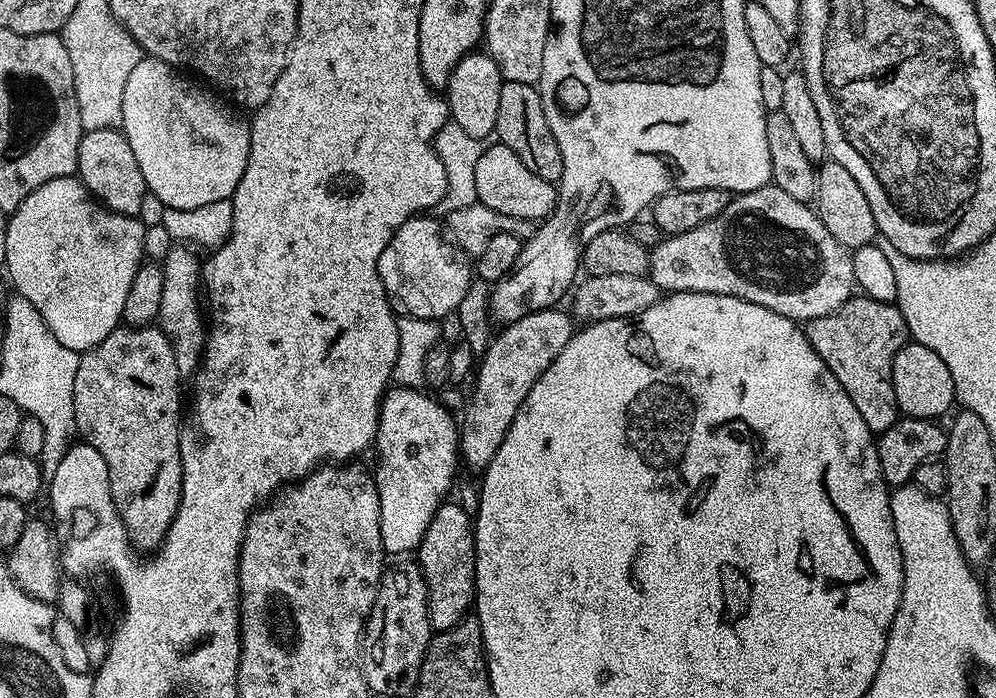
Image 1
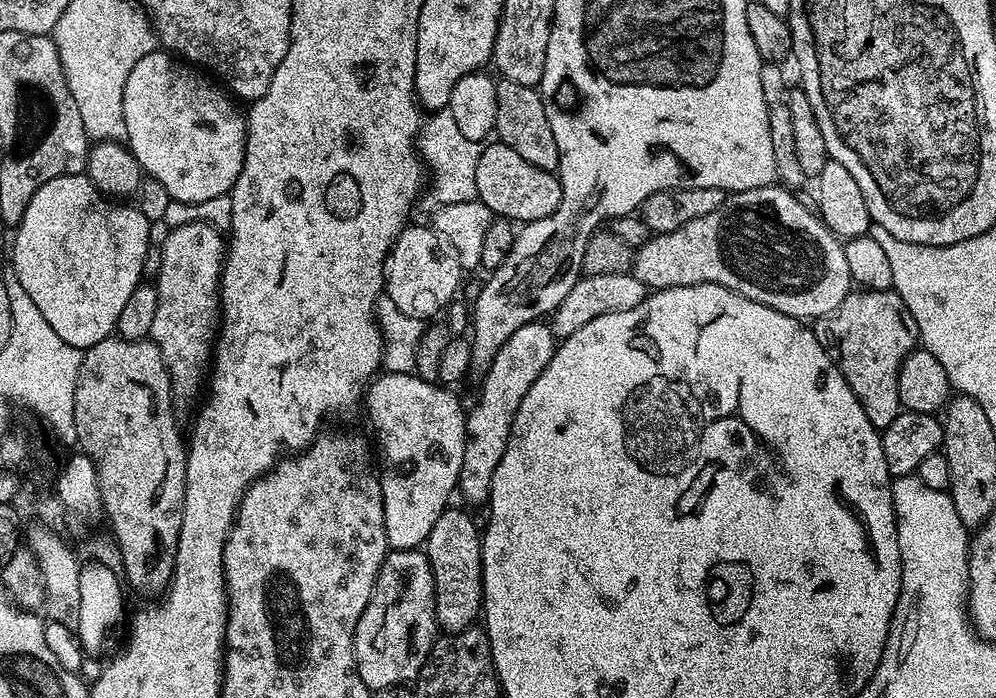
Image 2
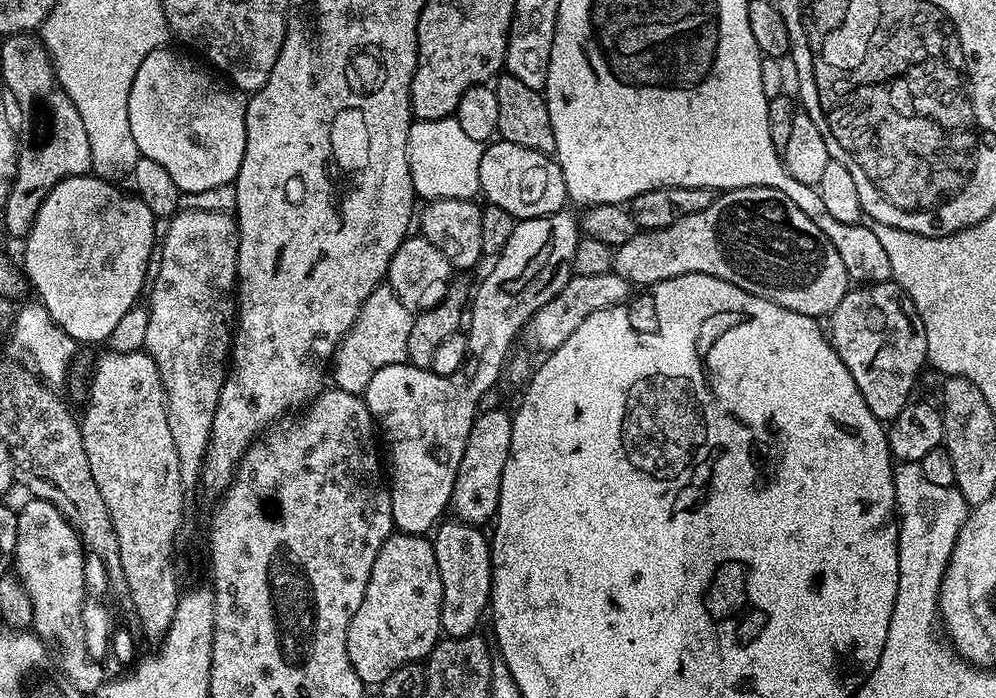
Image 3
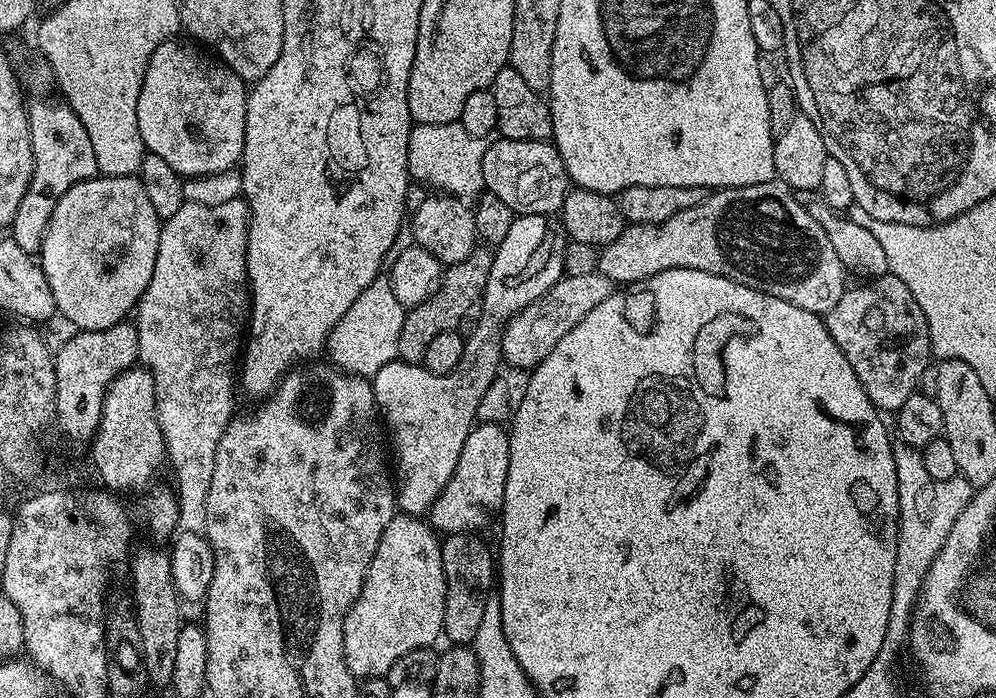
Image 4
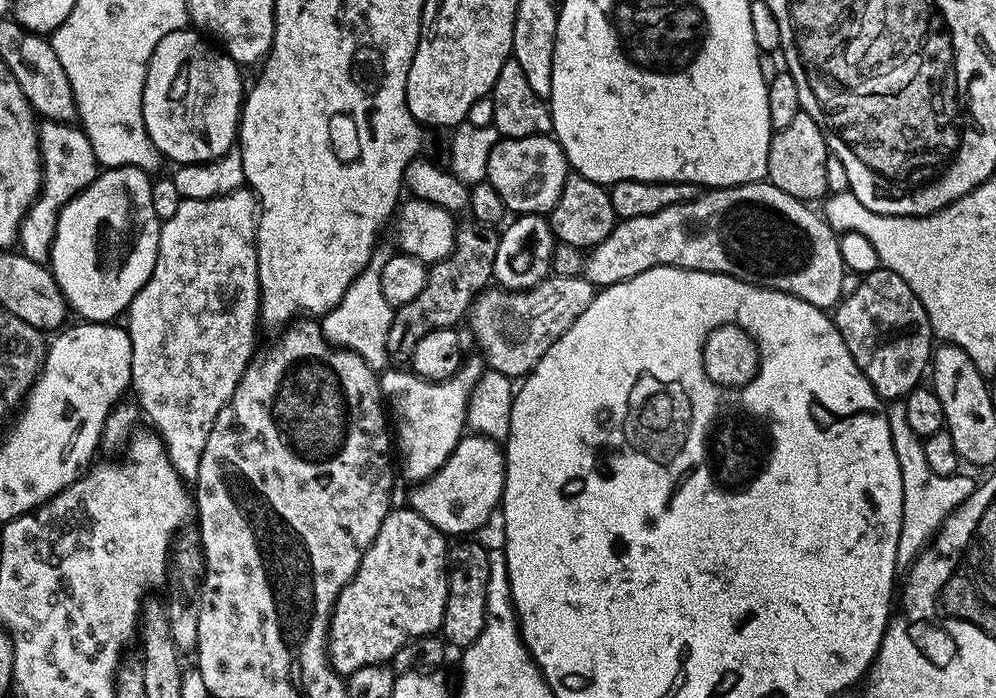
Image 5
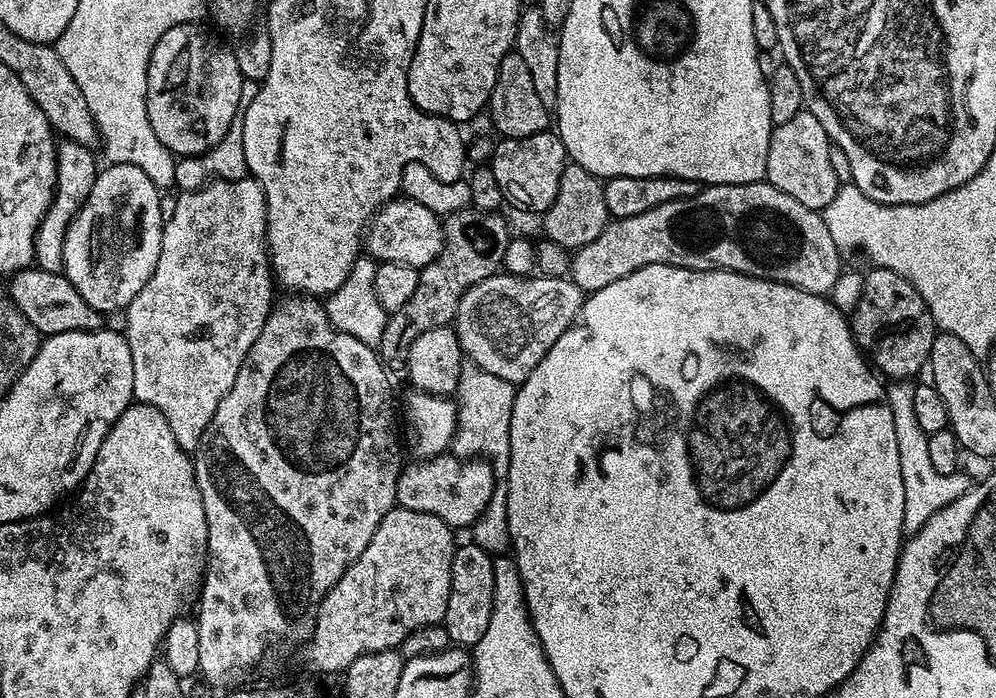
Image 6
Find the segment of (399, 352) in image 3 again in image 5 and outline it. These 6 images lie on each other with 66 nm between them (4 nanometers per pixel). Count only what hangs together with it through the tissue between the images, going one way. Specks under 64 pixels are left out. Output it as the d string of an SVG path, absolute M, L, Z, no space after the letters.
M381 243L372 252L371 260L364 267L363 273L355 279L343 295L342 302L321 317L321 332L329 344L345 348L358 354L371 368L382 370L387 367L390 326L393 324L395 309L386 301L382 290L382 273L390 258L395 256L395 247Z

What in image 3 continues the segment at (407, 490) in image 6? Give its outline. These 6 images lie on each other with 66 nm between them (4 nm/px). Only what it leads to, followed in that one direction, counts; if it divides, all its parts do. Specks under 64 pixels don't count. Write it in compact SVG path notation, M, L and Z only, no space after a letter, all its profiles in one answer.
M492 408L489 412L481 411L477 415L462 454L462 462L458 466L450 505L451 515L463 524L484 526L487 520L489 523L495 517L502 486L502 470L508 461L511 437L512 417L507 411L504 413L500 408Z

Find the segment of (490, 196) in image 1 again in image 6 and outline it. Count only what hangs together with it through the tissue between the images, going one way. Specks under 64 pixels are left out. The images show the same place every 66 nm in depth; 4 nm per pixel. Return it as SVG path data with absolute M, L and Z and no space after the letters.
M552 130L517 140L501 139L490 155L490 167L505 201L509 205L512 203L520 208L529 208L536 214L542 214L554 202L554 194L558 194L558 182L562 182L565 163L564 143Z

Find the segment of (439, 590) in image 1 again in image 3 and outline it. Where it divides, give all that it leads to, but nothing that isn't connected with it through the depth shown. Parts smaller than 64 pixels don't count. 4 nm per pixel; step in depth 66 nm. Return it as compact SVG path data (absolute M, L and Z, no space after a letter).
M448 518L436 525L430 539L434 558L438 558L438 574L442 577L442 618L440 631L445 637L471 636L480 619L485 619L492 599L492 545L474 524L463 524Z

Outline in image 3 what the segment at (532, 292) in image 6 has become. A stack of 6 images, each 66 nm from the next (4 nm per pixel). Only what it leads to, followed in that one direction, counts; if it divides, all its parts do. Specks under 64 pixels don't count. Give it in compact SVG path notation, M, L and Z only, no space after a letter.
M617 272L589 276L573 275L560 293L550 302L546 302L542 310L538 310L530 317L526 325L528 340L532 344L537 344L542 350L541 353L551 354L555 348L562 346L562 342L566 342L566 338L570 338L570 334L574 334L574 330L578 330L578 326L582 326L582 322L586 322L586 318L590 318L590 314L606 310L615 304L625 303L629 296L630 285Z

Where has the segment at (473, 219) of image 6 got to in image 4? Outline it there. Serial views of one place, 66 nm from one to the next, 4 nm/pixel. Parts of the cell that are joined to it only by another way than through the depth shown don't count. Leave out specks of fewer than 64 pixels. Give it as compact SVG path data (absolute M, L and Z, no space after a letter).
M478 246L460 264L447 265L443 269L440 284L434 290L434 294L430 294L426 302L407 309L398 339L399 359L405 360L407 364L423 365L426 346L430 346L430 341L438 338L438 334L457 331L461 327L459 324L468 315L469 317L473 315L486 290L486 282L490 278L492 254L491 247Z

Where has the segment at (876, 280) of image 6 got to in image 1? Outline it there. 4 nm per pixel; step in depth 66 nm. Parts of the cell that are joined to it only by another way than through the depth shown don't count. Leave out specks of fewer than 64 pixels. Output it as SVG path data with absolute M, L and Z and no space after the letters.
M856 294L837 312L807 321L803 330L818 358L826 362L830 374L834 374L842 390L850 394L850 402L854 402L858 414L862 414L872 433L890 430L898 419L894 382L891 380L894 356L910 340L906 318L902 318L895 303Z

